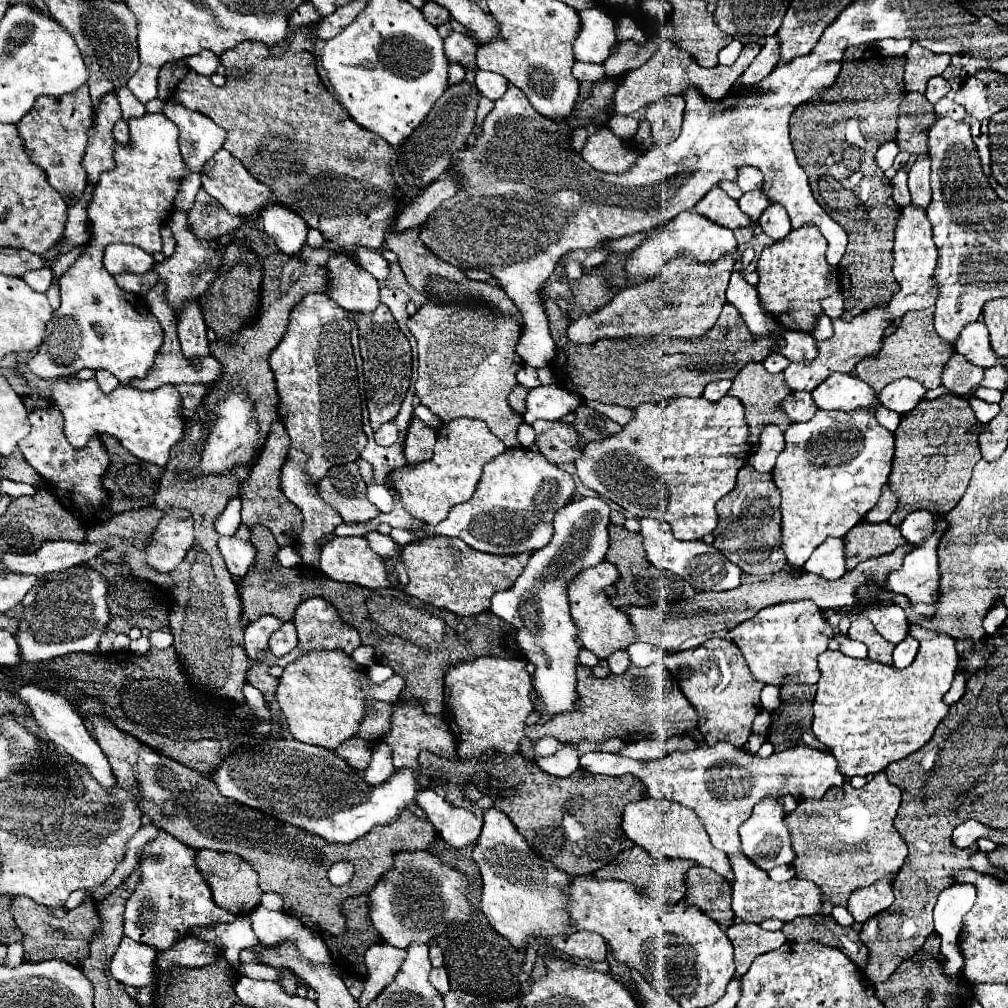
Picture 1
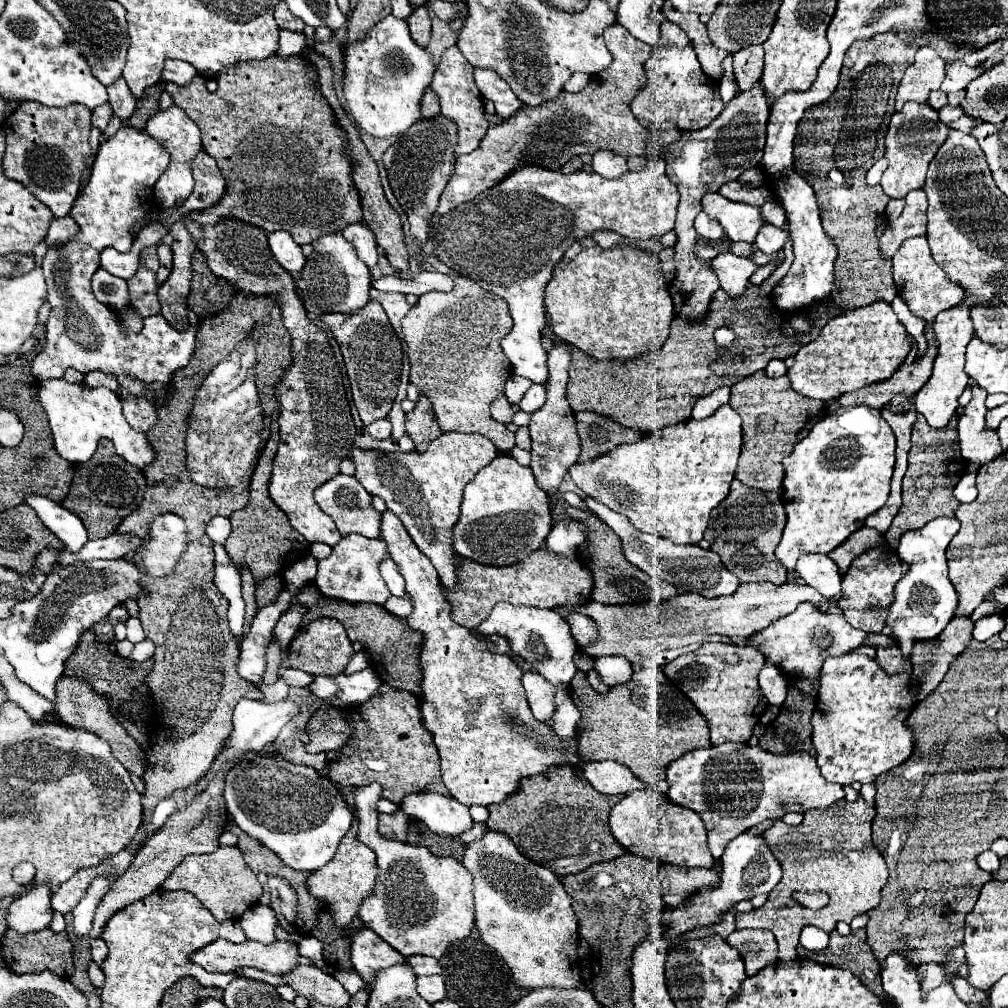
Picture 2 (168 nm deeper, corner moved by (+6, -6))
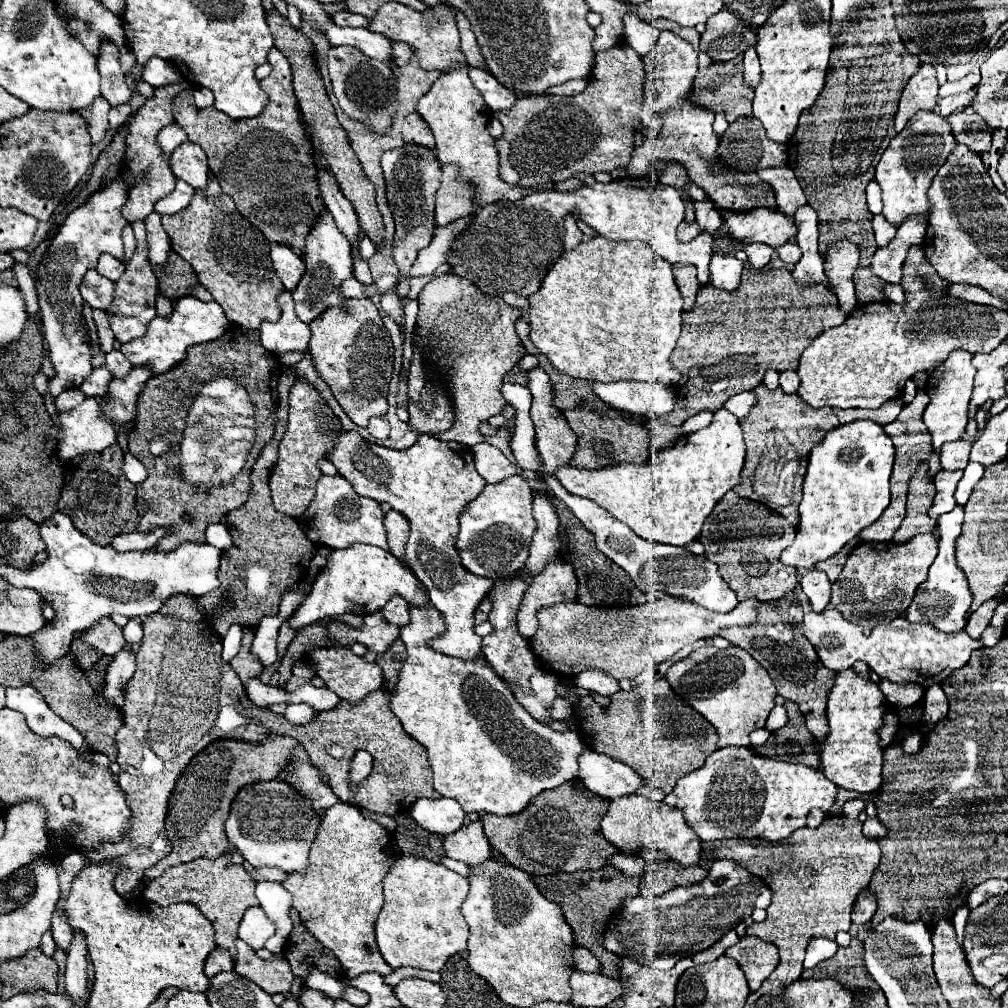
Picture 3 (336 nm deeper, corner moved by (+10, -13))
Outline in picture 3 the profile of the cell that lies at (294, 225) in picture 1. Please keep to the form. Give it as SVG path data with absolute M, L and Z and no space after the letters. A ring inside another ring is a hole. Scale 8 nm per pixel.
M275 244L271 248L271 260L273 260L273 268L277 276L281 278L283 286L287 290L295 290L301 276L305 274L305 262L291 248L283 244Z

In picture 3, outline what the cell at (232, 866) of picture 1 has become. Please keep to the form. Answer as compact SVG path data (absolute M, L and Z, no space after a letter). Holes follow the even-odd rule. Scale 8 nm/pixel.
M227 854L209 860L199 858L185 864L177 864L167 868L159 878L151 880L147 888L143 890L143 898L149 902L155 902L159 906L169 906L173 902L191 902L201 908L201 912L211 920L215 926L215 944L229 950L231 958L237 958L235 942L239 940L237 928L247 908L259 906L259 900L255 896L255 884L247 880L247 872L241 864L233 864Z

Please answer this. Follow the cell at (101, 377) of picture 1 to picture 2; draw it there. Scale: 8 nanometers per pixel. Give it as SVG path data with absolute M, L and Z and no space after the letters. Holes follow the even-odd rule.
M91 371L85 375L83 379L89 387L107 387L107 389L119 389L119 383L115 377L111 375L105 375L105 373L99 373L99 371Z

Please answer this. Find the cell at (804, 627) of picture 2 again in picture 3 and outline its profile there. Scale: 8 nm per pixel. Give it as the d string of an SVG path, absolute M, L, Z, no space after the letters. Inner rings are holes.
M827 608L821 614L809 612L803 620L803 634L815 646L821 662L835 672L851 668L857 660L867 662L867 666L877 672L879 678L891 680L895 684L919 684L929 688L931 684L943 684L955 670L969 662L973 650L983 648L965 630L959 632L939 632L931 624L909 622L899 616L891 622L875 624L869 634L863 632L861 624L853 624L835 608Z

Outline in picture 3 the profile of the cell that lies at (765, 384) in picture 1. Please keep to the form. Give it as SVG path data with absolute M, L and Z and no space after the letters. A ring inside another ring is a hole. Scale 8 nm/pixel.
M761 384L753 392L759 396L759 404L741 420L743 432L751 432L751 428L779 428L779 432L787 432L787 436L791 436L791 440L799 444L799 452L803 452L803 456L809 456L811 448L819 444L827 432L839 426L839 420L829 406L813 408L807 402L799 400L797 394L785 394L781 388L769 390L765 388L765 384Z

